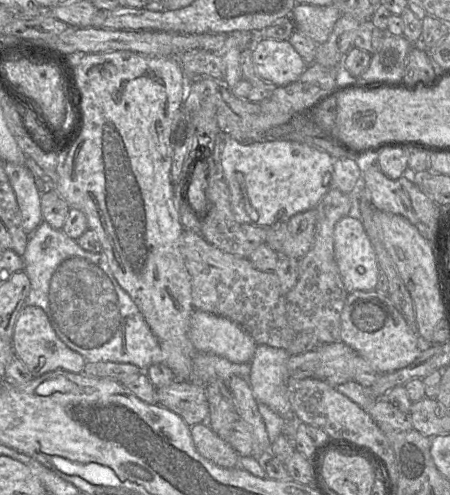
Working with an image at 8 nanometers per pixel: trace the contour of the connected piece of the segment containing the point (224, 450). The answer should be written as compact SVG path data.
M206 423L192 425L191 436L198 452L212 463L223 468L238 466L239 453Z

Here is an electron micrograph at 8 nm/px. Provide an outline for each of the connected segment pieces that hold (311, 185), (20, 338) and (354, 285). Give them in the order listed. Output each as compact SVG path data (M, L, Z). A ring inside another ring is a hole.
M226 137L221 167L236 220L256 227L288 222L293 215L314 209L333 188L334 159L323 150L295 141L268 139L240 143Z
M25 306L21 310L10 342L13 353L23 362L33 378L56 370L81 373L86 364L84 357L69 349L57 337L46 313L36 306Z
M345 216L337 222L334 228L334 254L348 293L375 290L378 262L359 219Z

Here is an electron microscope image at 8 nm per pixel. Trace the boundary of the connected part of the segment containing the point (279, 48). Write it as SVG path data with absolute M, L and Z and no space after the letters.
M260 37L251 51L256 75L277 87L297 81L307 66L288 40Z

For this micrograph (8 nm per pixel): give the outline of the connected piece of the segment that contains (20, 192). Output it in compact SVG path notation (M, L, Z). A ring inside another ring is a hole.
M4 163L4 168L16 195L22 227L31 235L43 222L41 193L37 188L35 177L26 165Z

